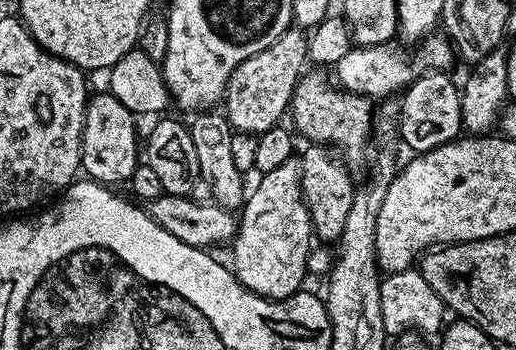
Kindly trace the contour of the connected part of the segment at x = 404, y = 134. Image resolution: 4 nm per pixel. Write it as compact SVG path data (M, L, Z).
M431 70L418 75L409 86L405 87L402 98L402 111L396 117L396 130L400 142L410 149L410 152L423 154L432 148L440 148L454 141L463 133L462 96L459 83L450 79L449 73Z

